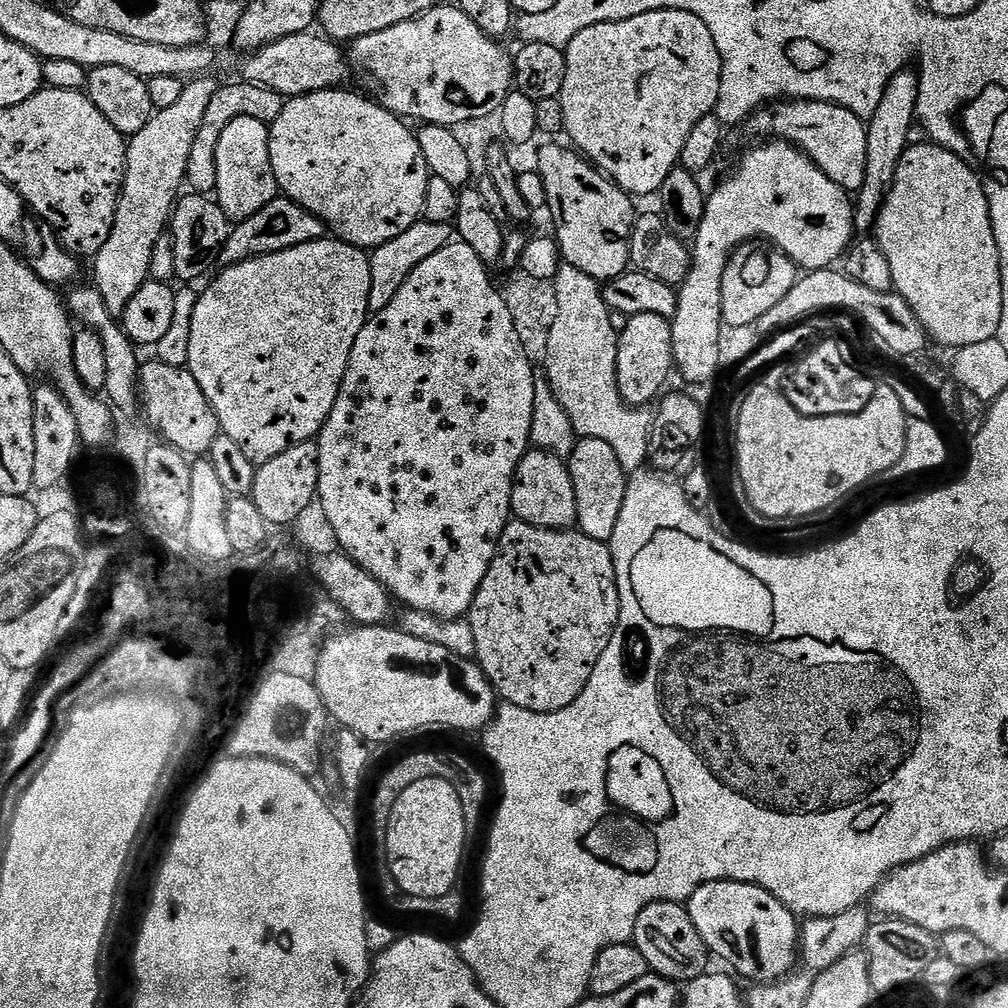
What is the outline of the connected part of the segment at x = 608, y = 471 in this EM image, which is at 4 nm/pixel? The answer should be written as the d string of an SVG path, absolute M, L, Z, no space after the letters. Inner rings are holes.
M602 438L577 439L566 463L574 482L574 502L578 502L576 524L579 531L595 540L611 541L614 526L618 526L618 514L622 514L622 502L626 502L629 473L624 472L613 447Z

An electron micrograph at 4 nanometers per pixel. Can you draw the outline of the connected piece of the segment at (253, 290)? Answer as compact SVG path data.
M325 238L311 240L302 246L294 246L290 250L271 252L265 256L251 256L248 260L240 260L237 264L227 265L224 272L215 273L216 281L201 294L192 308L192 325L188 328L188 361L186 367L194 374L198 386L202 386L202 394L210 402L214 414L220 423L223 435L234 438L238 447L250 462L257 466L270 462L270 458L278 458L290 446L301 444L307 440L316 440L324 429L326 418L330 418L330 410L334 410L334 402L340 393L344 375L350 362L350 350L354 350L354 342L358 334L362 334L364 325L370 319L368 303L370 302L370 262L369 253L362 248L355 248L345 240Z

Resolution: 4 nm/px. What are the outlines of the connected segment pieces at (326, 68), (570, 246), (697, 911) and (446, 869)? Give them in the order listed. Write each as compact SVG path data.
M315 31L303 32L302 34L290 34L290 38L282 38L265 48L259 48L256 52L245 55L244 61L240 64L240 72L245 81L258 86L266 86L274 90L278 95L285 98L294 96L305 96L307 92L321 92L327 88L341 87L350 73L350 60L337 41L329 38L327 35L319 34Z
M548 142L536 156L535 171L540 173L542 182L546 182L548 207L553 211L555 220L554 239L560 245L561 257L599 282L618 278L630 268L630 238L632 223L636 221L637 209L632 209L633 197L613 184L599 168L585 160L571 147L563 148L560 142Z
M733 880L706 882L694 890L686 907L709 953L721 956L737 977L745 976L753 985L775 984L797 967L801 929L798 917L757 884Z
M422 778L414 786L402 790L402 798L394 802L394 810L388 816L388 828L382 835L384 852L388 855L386 867L399 891L405 897L442 899L456 888L460 876L460 863L466 855L468 843L467 824L463 818L462 804L454 785L442 778Z

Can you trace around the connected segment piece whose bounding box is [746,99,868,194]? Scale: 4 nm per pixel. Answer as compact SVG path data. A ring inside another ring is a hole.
M778 100L769 102L762 108L756 109L746 121L756 138L775 138L784 140L788 144L795 144L817 164L825 174L838 186L842 186L845 192L855 194L859 192L862 182L866 182L866 138L868 130L865 121L860 120L851 112L837 104L822 102L821 100Z

